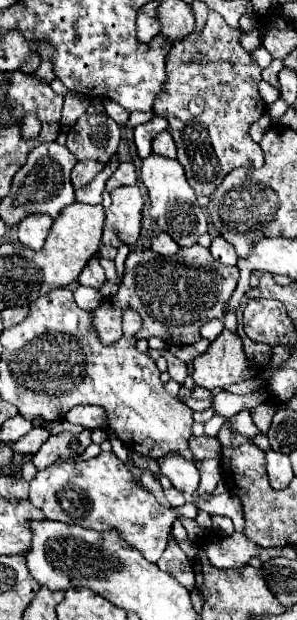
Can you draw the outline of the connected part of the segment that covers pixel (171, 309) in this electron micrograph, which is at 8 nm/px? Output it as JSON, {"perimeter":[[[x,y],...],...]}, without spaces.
{"perimeter":[[[192,245],[192,247],[184,247],[180,251],[176,251],[174,255],[162,257],[158,253],[154,253],[152,249],[132,249],[130,255],[126,257],[124,263],[124,281],[118,289],[116,295],[106,297],[100,307],[96,307],[96,311],[92,311],[92,327],[98,333],[98,339],[102,339],[104,345],[112,345],[122,337],[122,315],[124,309],[134,309],[136,313],[140,313],[142,317],[142,329],[136,333],[136,339],[150,339],[150,337],[158,337],[168,345],[192,345],[196,341],[200,341],[200,327],[218,317],[224,317],[224,305],[230,299],[232,291],[238,285],[238,277],[240,277],[240,269],[238,267],[228,267],[218,263],[210,251],[206,247],[200,245]]]}

